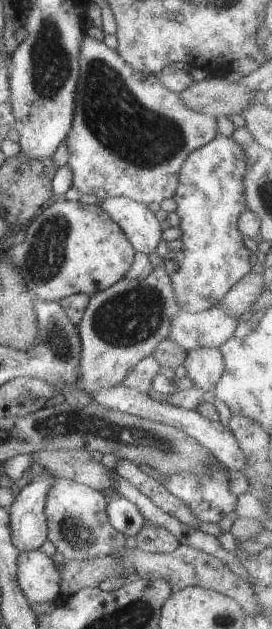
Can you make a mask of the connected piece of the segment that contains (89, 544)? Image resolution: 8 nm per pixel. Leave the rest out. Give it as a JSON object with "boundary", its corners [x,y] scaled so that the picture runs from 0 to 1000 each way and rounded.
{"boundary":[[[213,760],[188,773],[162,804],[173,857],[243,890],[331,890],[360,884],[412,884],[460,870],[467,854],[438,847],[401,828],[401,797],[375,782],[250,762]]]}

